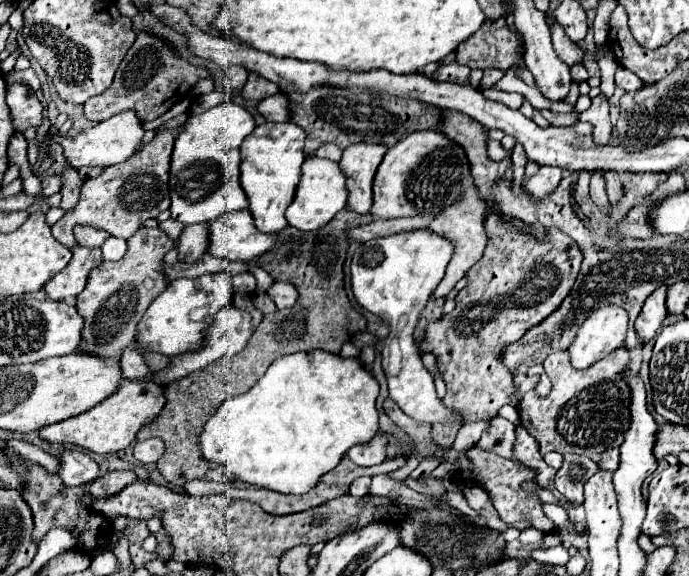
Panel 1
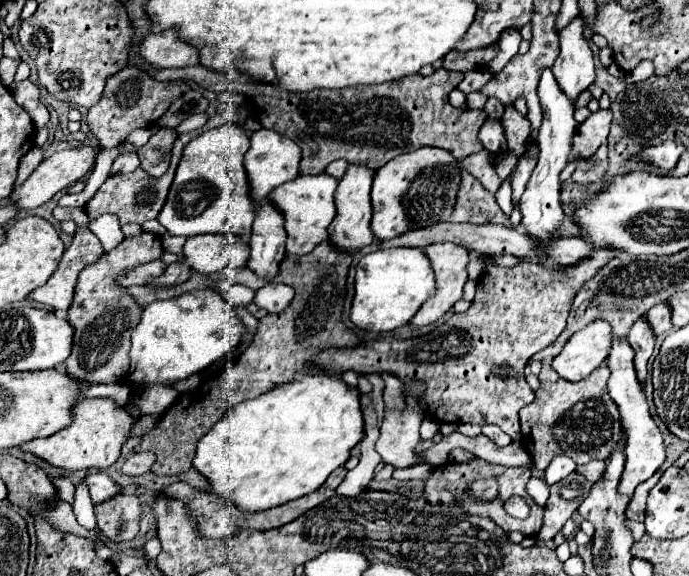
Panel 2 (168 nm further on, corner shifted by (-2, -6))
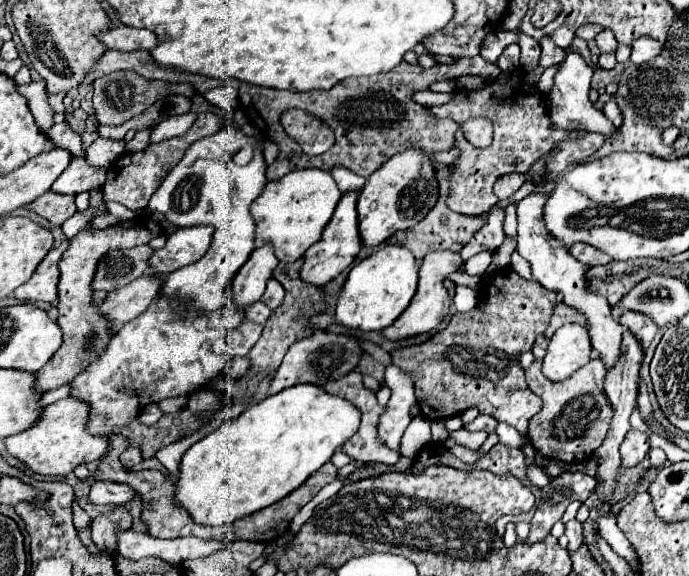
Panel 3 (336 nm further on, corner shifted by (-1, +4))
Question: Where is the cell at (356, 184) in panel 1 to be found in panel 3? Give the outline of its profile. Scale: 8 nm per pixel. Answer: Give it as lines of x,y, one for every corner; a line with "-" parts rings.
354,191
342,195
342,199
334,211
334,217
330,219
330,223
326,225
326,229
322,233
322,239
318,243
314,243
304,253
304,263
300,267
300,277
304,283
314,285
314,287
326,287
332,279
336,279
358,257
362,243
360,243
360,235
358,235
356,199
358,199
358,193
354,193

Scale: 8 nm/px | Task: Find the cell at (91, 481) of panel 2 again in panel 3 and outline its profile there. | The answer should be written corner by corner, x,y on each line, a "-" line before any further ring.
94,481
90,487
90,501
96,505
126,505
134,499
136,491
124,483

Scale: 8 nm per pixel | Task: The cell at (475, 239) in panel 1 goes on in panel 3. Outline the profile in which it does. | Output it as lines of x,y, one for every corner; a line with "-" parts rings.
430,251
420,265
420,281
418,281
414,301
410,301
410,305
406,307
406,313
402,313
402,317
398,317
394,325
382,329
382,335
390,341
400,341
400,339
410,339
414,335
422,335
436,329
442,323
442,319
448,315
448,305
450,305
450,297
442,281
446,279
446,273
458,271
460,265
462,265
462,259
460,259
460,253
456,251

